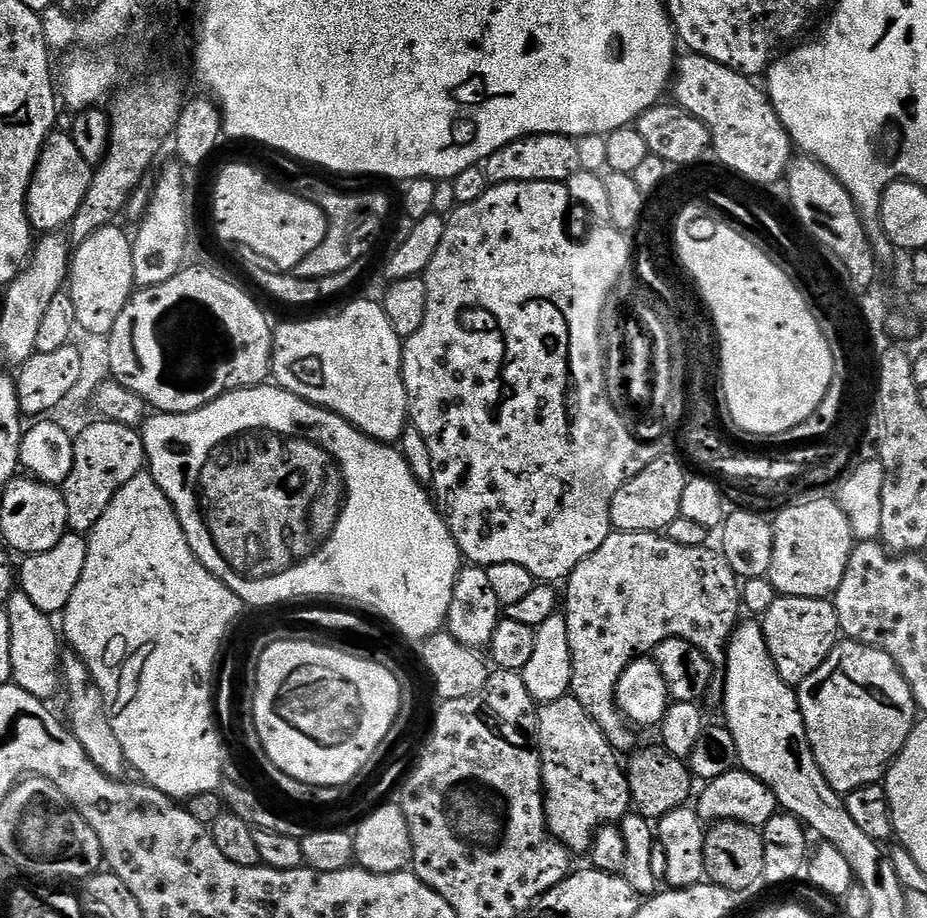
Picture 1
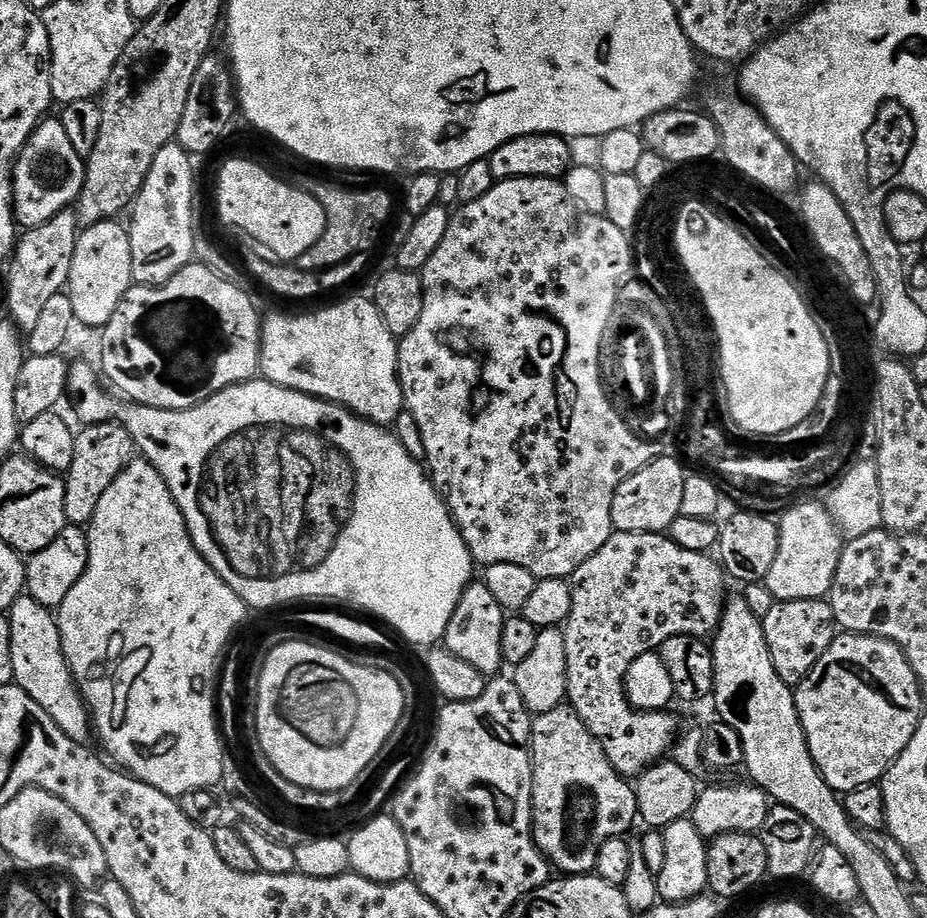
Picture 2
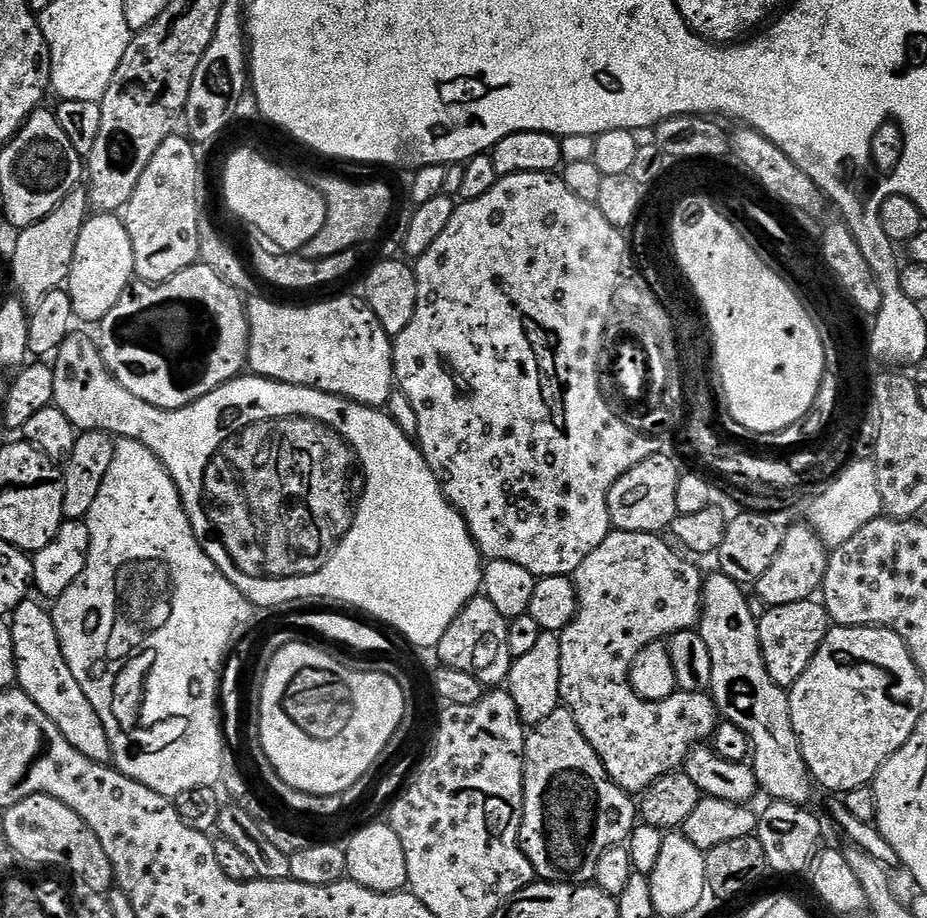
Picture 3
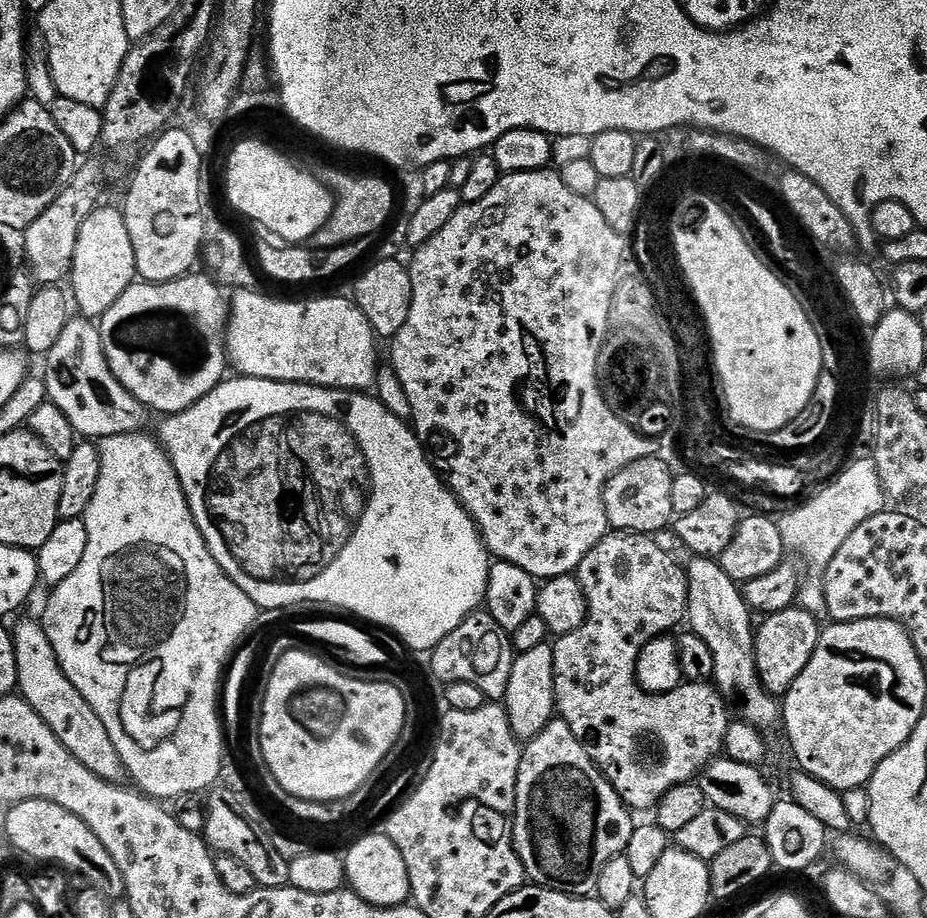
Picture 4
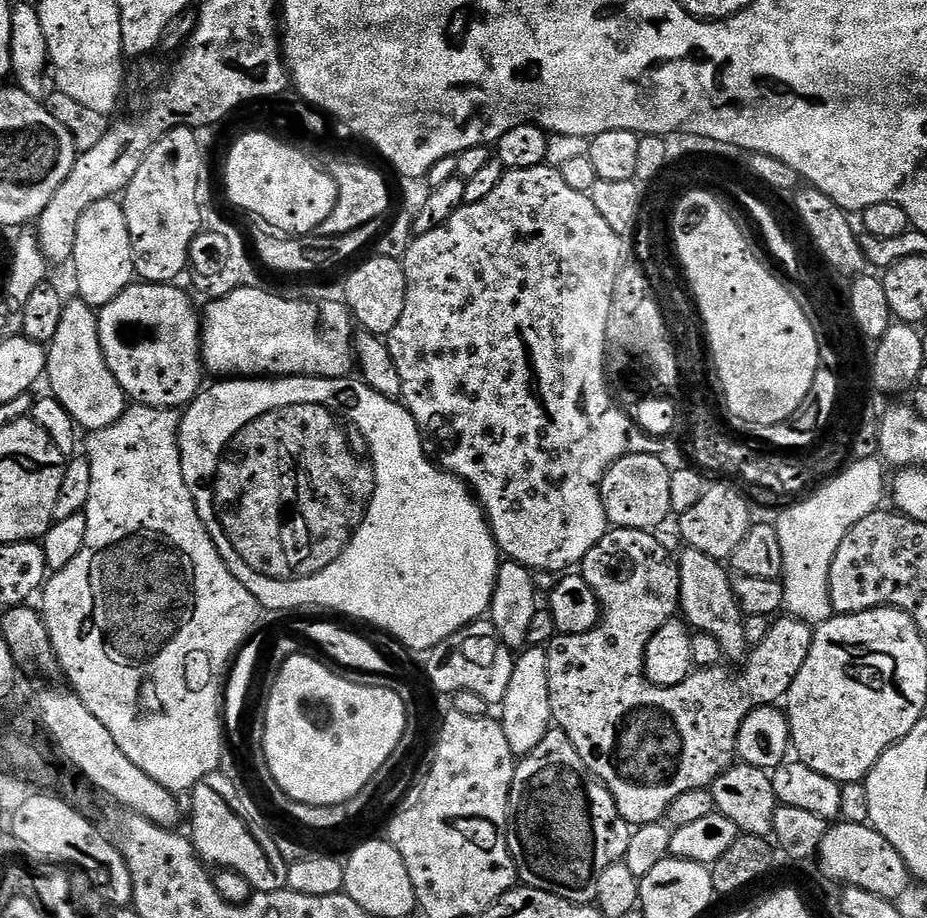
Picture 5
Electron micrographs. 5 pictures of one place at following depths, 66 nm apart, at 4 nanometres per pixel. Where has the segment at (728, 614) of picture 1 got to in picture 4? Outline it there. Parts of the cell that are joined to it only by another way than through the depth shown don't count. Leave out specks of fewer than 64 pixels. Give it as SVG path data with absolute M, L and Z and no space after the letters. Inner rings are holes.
M616 530L605 536L602 542L598 542L598 546L594 550L590 550L590 554L586 554L586 558L582 558L578 569L578 579L588 599L588 617L586 622L582 622L582 626L578 626L578 630L559 637L552 644L552 653L554 654L554 694L556 695L556 712L559 719L565 720L570 726L570 730L574 730L574 738L578 738L582 742L588 757L596 763L600 773L610 781L614 786L614 790L621 796L629 809L632 810L637 810L636 808L655 809L656 803L664 797L666 790L670 790L679 784L691 783L711 760L717 759L723 753L726 730L730 723L730 709L725 704L723 696L716 691L711 683L682 682L670 692L655 695L652 692L644 692L640 683L637 682L636 663L638 662L638 654L642 654L646 642L650 642L654 634L671 633L673 631L671 628L679 620L681 623L688 611L688 574L685 565L683 563L679 564L656 540L659 539L653 538L648 534Z

